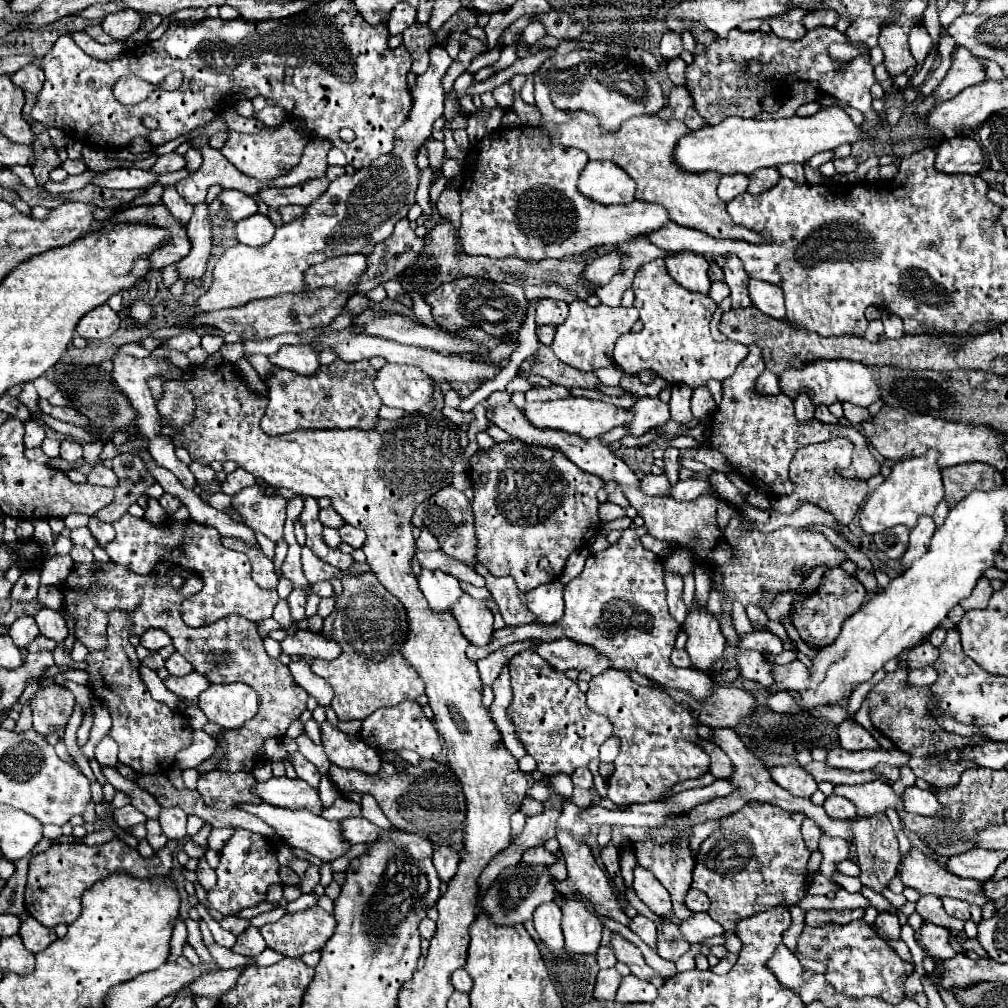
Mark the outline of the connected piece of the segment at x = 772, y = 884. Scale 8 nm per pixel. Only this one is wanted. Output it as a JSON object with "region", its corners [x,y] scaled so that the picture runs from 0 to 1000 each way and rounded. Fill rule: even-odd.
{"region":[[[744,796],[728,810],[718,812],[716,819],[694,837],[692,859],[688,861],[687,881],[696,883],[704,891],[706,897],[702,907],[712,917],[716,917],[718,921],[716,931],[720,933],[718,938],[722,944],[734,944],[734,938],[736,938],[730,927],[732,913],[746,909],[750,905],[756,905],[758,901],[766,901],[768,897],[780,897],[780,899],[792,897],[800,889],[802,863],[798,859],[802,857],[804,845],[794,827],[796,813],[798,813],[798,808],[784,808],[760,796]]]}

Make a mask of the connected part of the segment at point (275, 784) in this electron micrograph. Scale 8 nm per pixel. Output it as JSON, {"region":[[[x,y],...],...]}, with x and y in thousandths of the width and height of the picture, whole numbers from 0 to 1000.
{"region":[[[268,772],[264,776],[254,776],[250,786],[258,790],[262,796],[288,802],[288,804],[308,804],[312,808],[319,806],[319,796],[315,792],[315,784],[312,784],[306,776],[294,772]]]}

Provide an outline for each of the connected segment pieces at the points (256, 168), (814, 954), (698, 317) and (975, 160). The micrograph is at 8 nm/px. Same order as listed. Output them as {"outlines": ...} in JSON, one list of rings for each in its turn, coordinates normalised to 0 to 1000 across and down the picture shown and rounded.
{"outlines":[[[[282,121],[272,133],[240,133],[234,129],[226,131],[226,139],[220,145],[220,153],[242,173],[252,175],[256,179],[266,179],[274,177],[278,173],[284,173],[290,165],[298,161],[300,147],[304,145],[306,135],[302,135],[294,123]]],[[[857,913],[843,915],[843,917],[821,917],[815,921],[800,919],[794,933],[792,942],[808,952],[813,952],[819,956],[819,972],[827,978],[829,984],[835,984],[843,990],[857,990],[867,988],[875,990],[883,996],[891,996],[897,990],[895,970],[901,968],[907,958],[903,954],[897,954],[883,938],[879,938],[877,933],[871,931],[871,927],[861,919]]],[[[651,256],[639,264],[633,266],[627,288],[631,292],[629,306],[635,312],[635,317],[639,319],[639,327],[633,331],[619,331],[613,335],[611,345],[609,345],[609,357],[613,363],[619,365],[621,371],[635,371],[637,367],[645,367],[651,373],[663,377],[665,381],[681,381],[685,385],[692,385],[700,381],[700,377],[710,375],[710,377],[720,377],[722,373],[728,371],[730,363],[742,353],[742,345],[732,339],[710,339],[704,333],[704,317],[706,312],[710,310],[710,302],[704,298],[704,294],[688,292],[683,290],[681,286],[673,284],[665,272],[661,270],[659,256]]],[[[952,135],[944,139],[935,139],[929,145],[931,171],[937,173],[970,173],[974,169],[974,149],[968,139]]]]}

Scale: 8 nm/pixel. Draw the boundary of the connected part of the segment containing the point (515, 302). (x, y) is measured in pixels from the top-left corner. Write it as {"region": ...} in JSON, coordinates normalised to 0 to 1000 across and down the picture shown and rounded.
{"region":[[[452,276],[448,280],[438,282],[431,290],[423,292],[423,302],[429,306],[431,319],[446,329],[452,329],[460,323],[472,323],[482,327],[488,333],[502,333],[506,329],[514,329],[516,321],[522,313],[524,298],[520,296],[516,282],[502,282],[502,280],[490,280],[482,276]]]}

